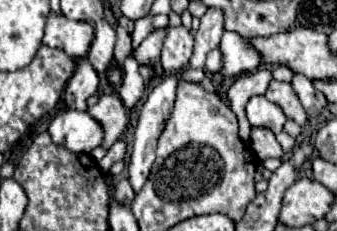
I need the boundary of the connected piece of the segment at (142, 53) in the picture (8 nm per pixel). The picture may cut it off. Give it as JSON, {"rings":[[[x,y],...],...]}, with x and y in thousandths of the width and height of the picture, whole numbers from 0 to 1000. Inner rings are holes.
{"rings":[[[466,121],[466,130],[442,139],[442,156],[424,173],[424,190],[412,190],[412,208],[401,208],[389,225],[389,242],[401,242],[401,260],[418,286],[448,286],[454,294],[454,346],[484,329],[484,294],[472,286],[472,242],[478,242],[490,156],[496,156],[496,130]]]}

